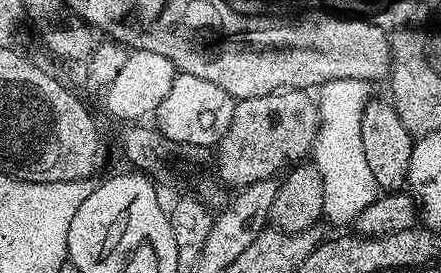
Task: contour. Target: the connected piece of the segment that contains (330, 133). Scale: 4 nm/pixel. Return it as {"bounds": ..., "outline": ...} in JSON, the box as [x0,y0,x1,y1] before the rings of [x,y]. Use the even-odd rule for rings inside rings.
{"bounds":[312,80,380,228],"outline":[[[332,80],[328,84],[317,87],[316,103],[319,112],[319,131],[312,149],[312,163],[320,172],[324,184],[324,204],[322,218],[330,221],[338,228],[349,227],[358,219],[360,212],[368,208],[380,197],[380,191],[372,172],[368,168],[368,160],[364,160],[364,143],[360,137],[360,120],[364,120],[364,108],[372,100],[371,83],[364,80]]]}

